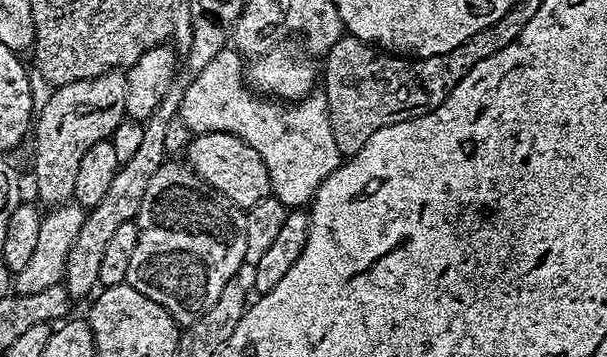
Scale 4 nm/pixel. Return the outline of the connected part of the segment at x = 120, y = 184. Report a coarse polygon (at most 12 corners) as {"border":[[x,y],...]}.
{"border":[[187,75],[143,121],[98,206],[87,209],[62,283],[93,295],[102,253],[136,219],[146,186],[169,155],[166,126],[180,115]]}

